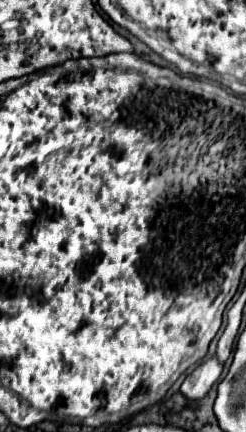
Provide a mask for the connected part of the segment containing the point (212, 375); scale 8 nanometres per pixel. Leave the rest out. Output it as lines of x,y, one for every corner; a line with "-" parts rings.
213,355
211,359
207,359
205,363
197,365
187,377
185,381
181,383
181,393
195,401
195,399
201,399
207,395
207,391
211,389
211,385
219,379
223,371
223,363
217,359
217,355

